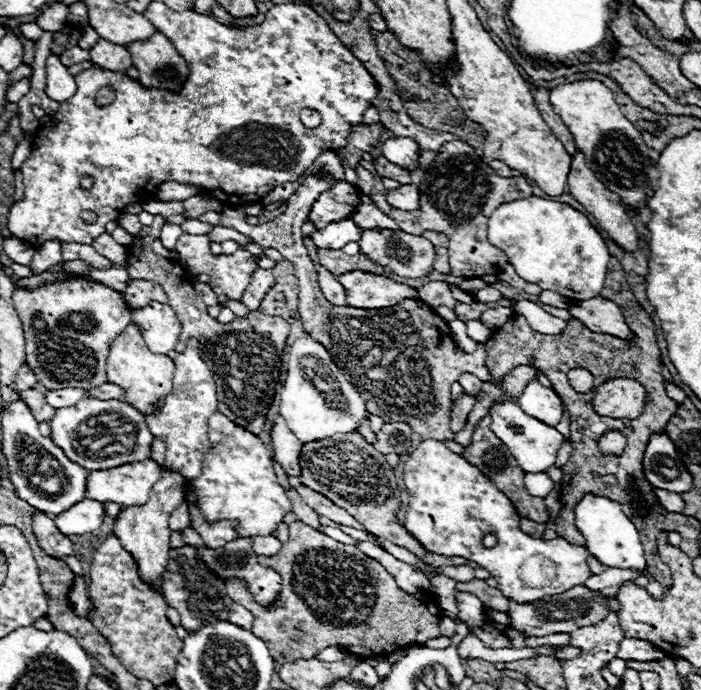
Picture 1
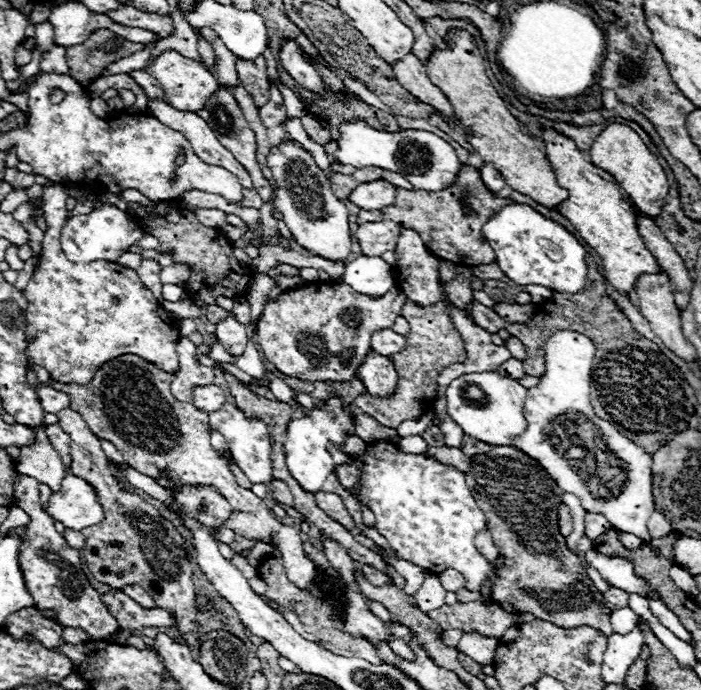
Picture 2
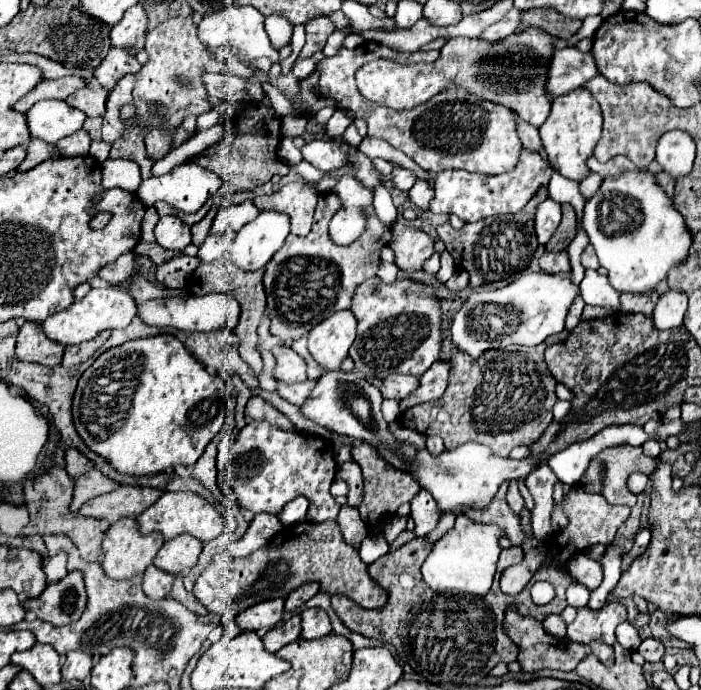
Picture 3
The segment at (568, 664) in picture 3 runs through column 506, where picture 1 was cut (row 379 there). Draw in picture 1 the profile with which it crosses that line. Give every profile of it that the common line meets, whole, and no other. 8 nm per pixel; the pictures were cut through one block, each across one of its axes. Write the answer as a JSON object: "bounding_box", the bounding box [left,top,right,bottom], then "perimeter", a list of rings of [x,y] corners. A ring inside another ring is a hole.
{"bounding_box":[592,378,646,418],"perimeter":[[[614,378],[596,388],[592,406],[610,418],[638,418],[644,414],[646,388],[632,378]]]}

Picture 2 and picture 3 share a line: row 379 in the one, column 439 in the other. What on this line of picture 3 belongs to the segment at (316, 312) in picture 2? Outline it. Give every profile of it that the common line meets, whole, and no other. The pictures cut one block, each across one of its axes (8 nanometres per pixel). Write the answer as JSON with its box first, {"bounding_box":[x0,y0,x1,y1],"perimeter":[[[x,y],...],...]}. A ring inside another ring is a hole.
{"bounding_box":[350,276,442,378],"perimeter":[[[374,276],[356,288],[352,312],[358,318],[358,336],[350,348],[350,358],[358,374],[366,378],[386,378],[390,374],[422,376],[438,360],[442,348],[442,302],[430,284],[410,278],[384,284]]]}

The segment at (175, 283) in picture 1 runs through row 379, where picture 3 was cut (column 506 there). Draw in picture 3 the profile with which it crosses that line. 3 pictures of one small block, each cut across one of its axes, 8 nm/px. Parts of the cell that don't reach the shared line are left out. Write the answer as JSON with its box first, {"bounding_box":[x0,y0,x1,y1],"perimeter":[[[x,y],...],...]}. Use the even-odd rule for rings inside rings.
{"bounding_box":[438,186,548,288],"perimeter":[[[542,186],[518,214],[510,214],[510,216],[502,216],[502,218],[500,216],[486,218],[486,220],[478,220],[478,222],[466,222],[460,230],[452,228],[450,222],[438,226],[438,236],[446,244],[446,250],[456,258],[456,262],[464,270],[468,270],[470,286],[476,288],[476,286],[482,286],[488,282],[506,280],[506,278],[522,272],[530,264],[530,260],[538,248],[536,230],[534,230],[534,214],[536,214],[536,206],[546,198],[548,198],[548,188]]]}

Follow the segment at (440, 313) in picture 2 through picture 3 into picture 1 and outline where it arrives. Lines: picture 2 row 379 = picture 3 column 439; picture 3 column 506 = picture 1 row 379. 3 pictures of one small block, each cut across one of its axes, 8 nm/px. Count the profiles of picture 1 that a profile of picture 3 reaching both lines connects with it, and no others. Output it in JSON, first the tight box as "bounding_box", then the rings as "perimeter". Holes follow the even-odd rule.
{"bounding_box":[220,174,490,440],"perimeter":[[[310,174],[304,178],[300,188],[288,198],[286,210],[274,220],[252,226],[244,222],[240,208],[226,208],[220,220],[220,226],[234,228],[236,232],[250,236],[262,248],[276,248],[284,258],[288,258],[298,276],[298,314],[302,328],[322,342],[330,352],[334,364],[350,374],[350,382],[366,402],[366,410],[384,420],[404,420],[410,424],[412,432],[418,438],[438,438],[452,440],[454,432],[450,430],[450,384],[458,380],[462,372],[472,372],[482,380],[488,380],[490,374],[484,366],[484,344],[478,344],[474,354],[464,354],[456,350],[452,332],[448,324],[434,314],[430,306],[420,300],[402,300],[392,308],[352,308],[352,306],[334,306],[330,304],[316,282],[314,264],[302,244],[302,224],[308,218],[308,212],[314,200],[334,184],[330,174],[318,176]]]}

